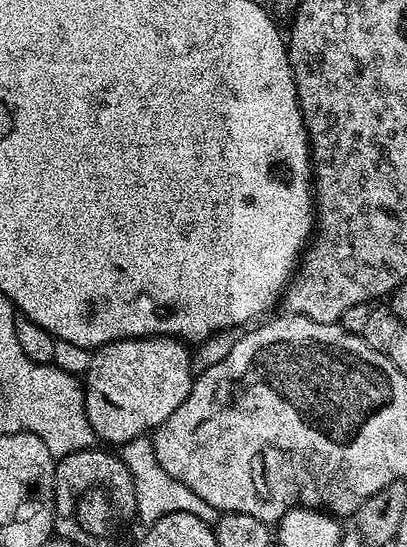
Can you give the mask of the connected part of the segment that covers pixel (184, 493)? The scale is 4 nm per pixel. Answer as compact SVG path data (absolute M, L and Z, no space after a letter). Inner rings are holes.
M139 436L134 442L122 445L121 459L125 462L135 483L137 520L140 520L143 526L156 524L158 520L165 518L165 514L177 514L178 512L193 514L209 525L214 525L215 521L219 519L220 512L213 506L209 506L209 502L205 502L205 498L197 498L197 494L193 494L193 490L189 490L189 486L185 486L185 482L177 482L177 478L173 478L173 474L167 474L161 468L161 462L157 460L157 454L147 436Z

